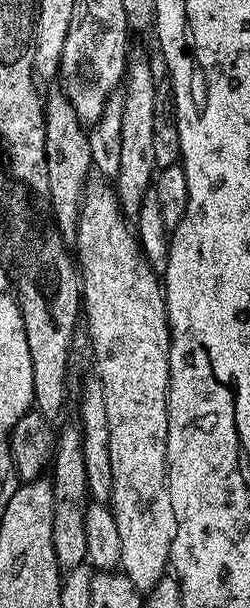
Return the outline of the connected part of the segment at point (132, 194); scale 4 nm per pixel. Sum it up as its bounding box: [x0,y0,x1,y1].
[115,58,159,217]

